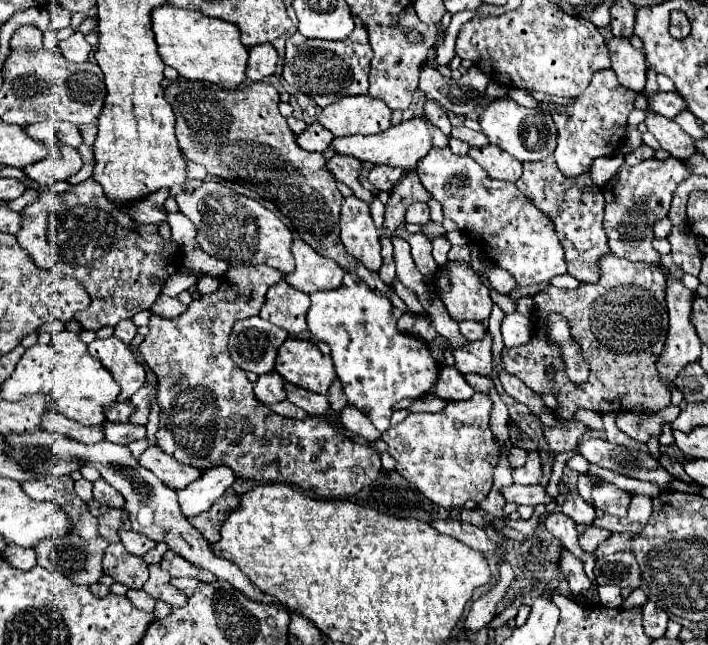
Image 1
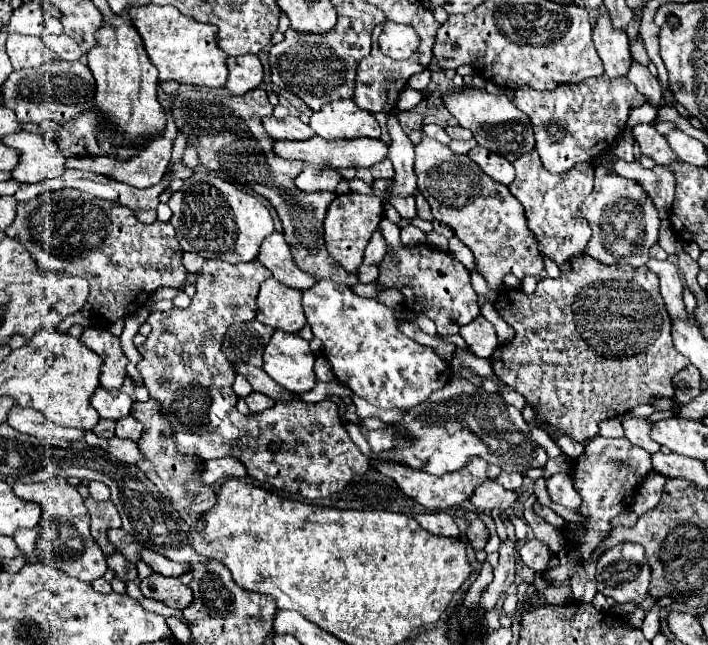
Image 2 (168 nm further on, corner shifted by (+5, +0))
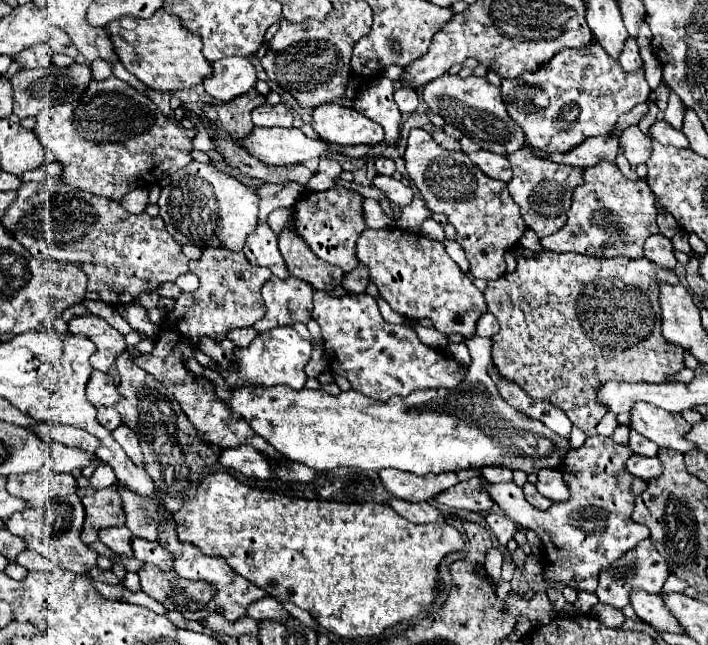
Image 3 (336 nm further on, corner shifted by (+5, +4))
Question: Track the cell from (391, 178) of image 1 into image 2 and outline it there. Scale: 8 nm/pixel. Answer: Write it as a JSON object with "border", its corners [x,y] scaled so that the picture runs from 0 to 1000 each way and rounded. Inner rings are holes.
{"border":[[[535,250],[535,256],[527,256],[524,259],[524,268],[527,268],[527,278],[538,278],[538,274],[555,274],[555,256],[552,250]]]}

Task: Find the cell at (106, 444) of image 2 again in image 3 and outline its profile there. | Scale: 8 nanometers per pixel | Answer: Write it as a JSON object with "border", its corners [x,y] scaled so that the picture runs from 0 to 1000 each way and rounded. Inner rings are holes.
{"border":[[[58,656],[47,668],[52,668],[64,684],[83,684],[83,687],[92,687],[92,690],[100,690],[100,693],[112,693],[123,702],[134,702],[143,693],[140,678],[134,678],[134,674],[117,668],[117,665],[100,662],[100,659]]]}

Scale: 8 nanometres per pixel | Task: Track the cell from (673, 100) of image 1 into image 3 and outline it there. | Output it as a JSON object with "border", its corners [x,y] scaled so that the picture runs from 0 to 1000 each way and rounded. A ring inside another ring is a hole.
{"border":[[[891,57],[886,60],[886,70],[880,73],[880,82],[874,88],[874,98],[877,104],[886,110],[886,113],[894,113],[894,110],[903,110],[908,104],[908,95],[903,88],[903,73],[897,64],[891,64]]]}

